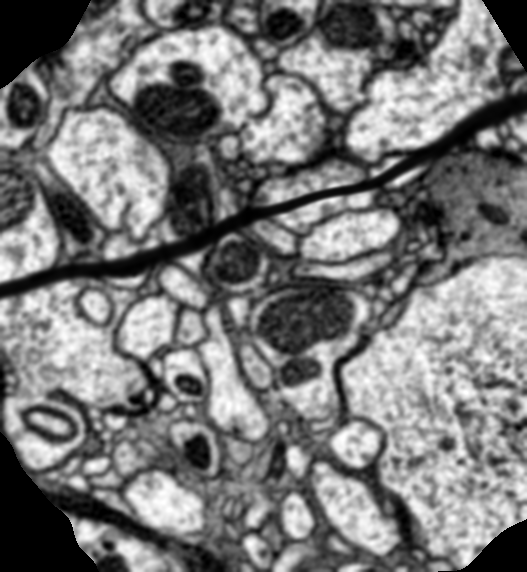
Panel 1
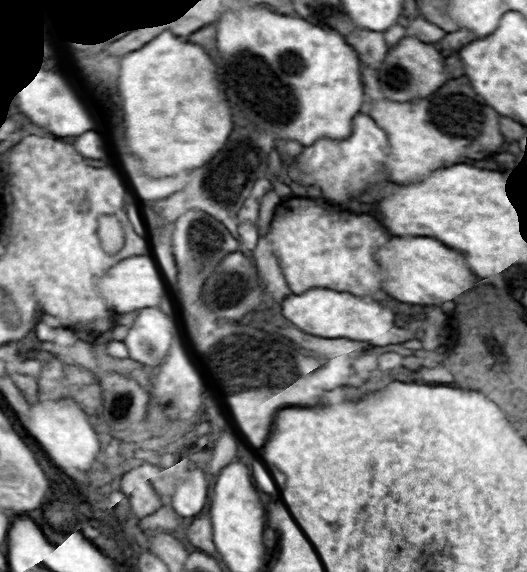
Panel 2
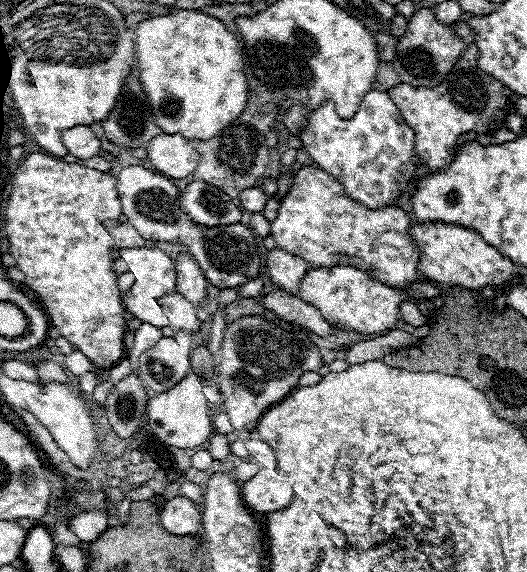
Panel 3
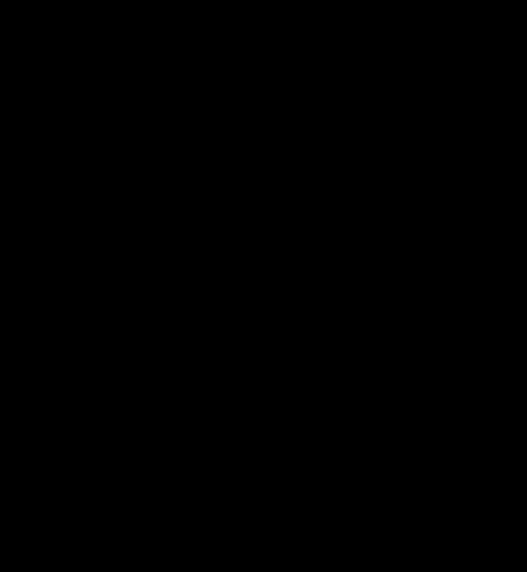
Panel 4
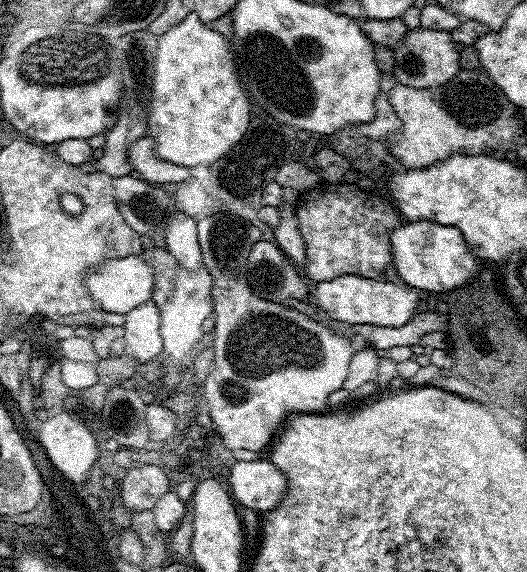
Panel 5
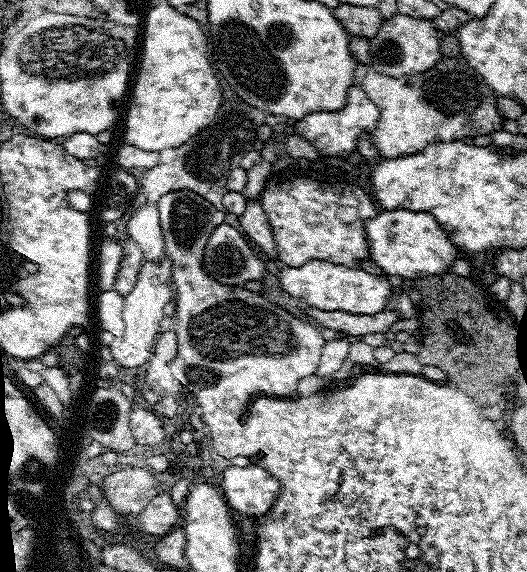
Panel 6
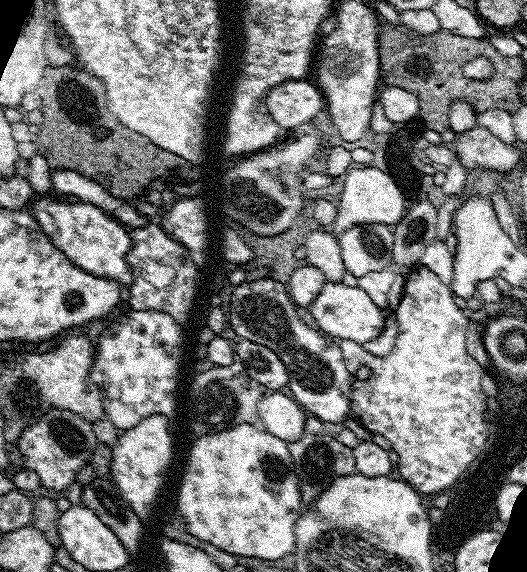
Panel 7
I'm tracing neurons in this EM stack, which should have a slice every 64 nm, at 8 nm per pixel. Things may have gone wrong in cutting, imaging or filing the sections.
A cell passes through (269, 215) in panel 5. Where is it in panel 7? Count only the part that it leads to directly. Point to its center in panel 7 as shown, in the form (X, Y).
(215, 322)

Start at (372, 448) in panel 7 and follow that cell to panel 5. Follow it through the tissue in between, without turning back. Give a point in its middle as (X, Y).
(75, 153)

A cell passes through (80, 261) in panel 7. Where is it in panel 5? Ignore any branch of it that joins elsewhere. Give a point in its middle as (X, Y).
(426, 254)

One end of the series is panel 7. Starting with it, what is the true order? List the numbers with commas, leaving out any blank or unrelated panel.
7, 3, 1, 2, 6, 5

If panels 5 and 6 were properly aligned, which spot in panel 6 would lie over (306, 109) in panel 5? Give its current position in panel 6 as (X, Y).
(275, 95)

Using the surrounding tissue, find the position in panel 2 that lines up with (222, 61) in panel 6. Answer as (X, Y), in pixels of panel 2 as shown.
(229, 88)

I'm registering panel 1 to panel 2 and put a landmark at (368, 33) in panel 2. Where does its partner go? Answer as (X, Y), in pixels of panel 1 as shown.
(229, 4)

